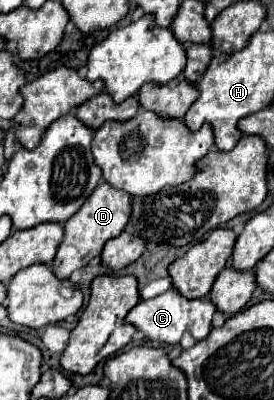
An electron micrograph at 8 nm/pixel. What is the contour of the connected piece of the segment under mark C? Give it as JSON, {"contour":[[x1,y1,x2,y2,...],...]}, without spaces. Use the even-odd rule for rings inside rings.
{"contour":[[167,290,151,300,141,300,125,318,125,324,135,326,143,332,147,342,163,342,163,344,179,344,181,336,189,332,197,342,203,340,211,330,211,316,215,314,215,306,207,298,187,300,177,290]]}

